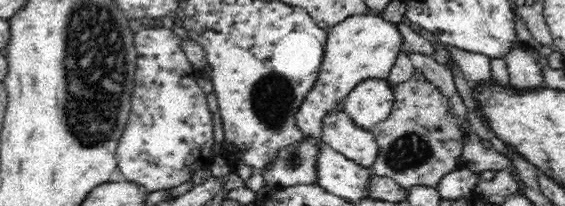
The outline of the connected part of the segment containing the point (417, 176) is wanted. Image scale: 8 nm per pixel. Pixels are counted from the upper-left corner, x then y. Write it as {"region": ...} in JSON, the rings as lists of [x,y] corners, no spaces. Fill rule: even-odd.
{"region":[[[420,71],[406,81],[393,87],[395,102],[388,119],[377,123],[371,133],[378,143],[376,160],[370,166],[373,175],[393,178],[402,188],[415,186],[434,187],[445,174],[466,168],[462,162],[462,136],[450,109],[450,97],[427,79]]]}

